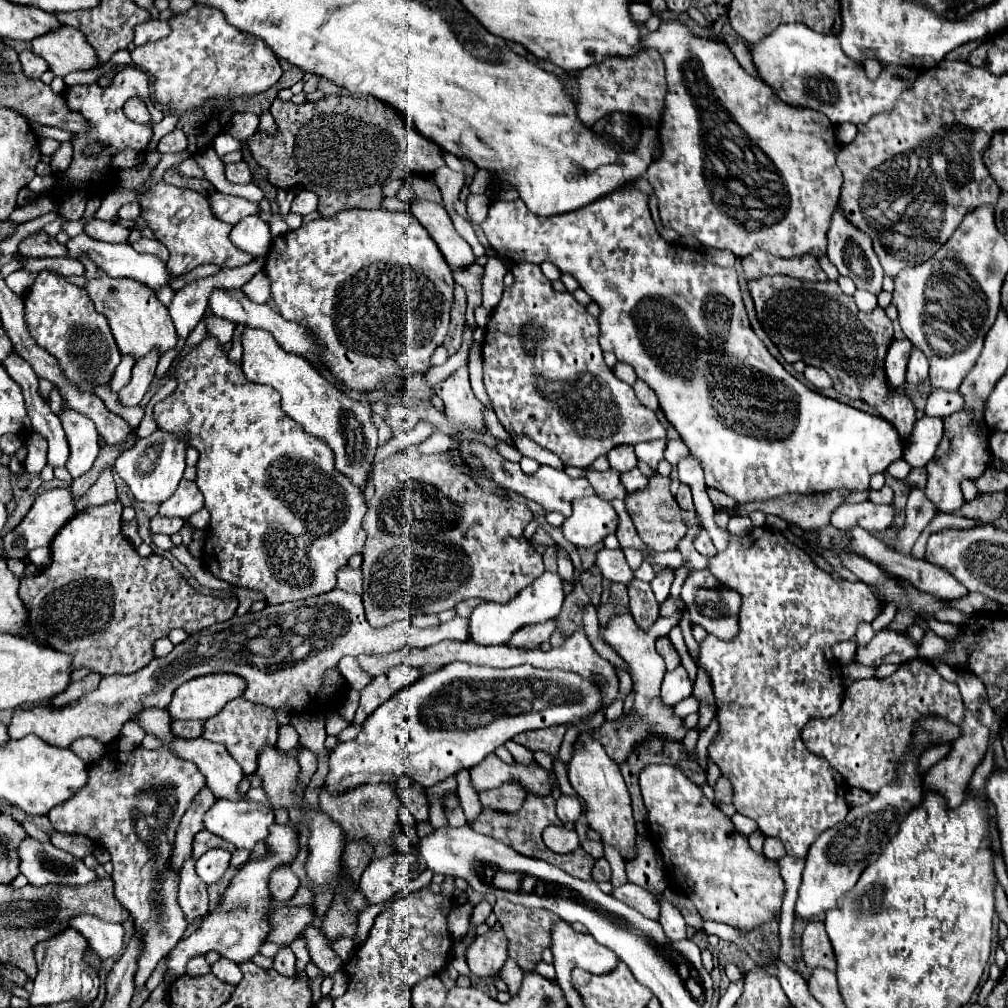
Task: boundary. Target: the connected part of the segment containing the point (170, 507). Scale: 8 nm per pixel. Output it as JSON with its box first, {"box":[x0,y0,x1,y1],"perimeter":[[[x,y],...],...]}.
{"box":[158,479,204,519],"perimeter":[[[182,479],[176,493],[160,505],[158,515],[188,519],[192,513],[200,511],[202,507],[204,507],[204,497],[198,491],[196,483],[188,481],[188,479]]]}

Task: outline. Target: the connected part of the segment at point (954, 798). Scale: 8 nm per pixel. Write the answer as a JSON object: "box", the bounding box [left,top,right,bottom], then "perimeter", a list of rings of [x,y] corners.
{"box":[924,709,988,807],"perimeter":[[[970,709],[964,711],[964,719],[962,719],[962,735],[952,743],[952,749],[948,753],[948,757],[944,757],[942,761],[938,761],[926,775],[924,775],[924,787],[926,789],[934,789],[938,793],[942,793],[948,799],[950,807],[958,807],[964,797],[966,797],[966,787],[970,783],[972,771],[974,767],[982,761],[986,747],[988,747],[988,727],[978,719],[976,713],[972,713]]]}

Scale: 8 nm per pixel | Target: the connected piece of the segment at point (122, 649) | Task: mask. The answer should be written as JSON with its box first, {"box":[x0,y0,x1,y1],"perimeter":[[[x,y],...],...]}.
{"box":[18,501,238,675],"perimeter":[[[120,501],[100,507],[86,507],[74,515],[50,543],[50,567],[44,567],[34,577],[24,577],[18,591],[30,613],[28,625],[32,627],[34,635],[38,635],[52,649],[70,655],[74,669],[86,667],[102,675],[134,673],[154,659],[150,645],[152,641],[166,637],[176,627],[192,635],[218,621],[230,619],[238,607],[236,597],[220,599],[194,591],[168,559],[160,555],[140,557],[132,543],[120,533],[120,515]]]}

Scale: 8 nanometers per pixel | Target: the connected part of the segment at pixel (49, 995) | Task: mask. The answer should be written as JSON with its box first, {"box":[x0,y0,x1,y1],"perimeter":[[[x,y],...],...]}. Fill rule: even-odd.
{"box":[30,929,98,1007],"perimeter":[[[66,929],[60,935],[42,941],[36,945],[36,961],[38,961],[38,975],[34,979],[34,991],[30,995],[30,1007],[40,1005],[54,1005],[62,1001],[74,1001],[78,1007],[86,1007],[98,995],[98,973],[82,961],[82,953],[86,949],[86,939],[74,931]],[[84,975],[88,975],[88,993],[84,993]]]}

